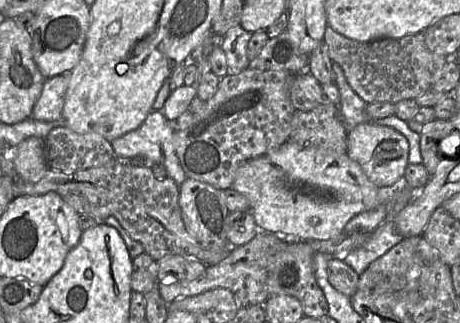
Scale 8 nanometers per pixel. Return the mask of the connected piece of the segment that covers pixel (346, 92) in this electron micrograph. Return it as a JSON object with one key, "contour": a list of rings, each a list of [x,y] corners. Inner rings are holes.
{"contour":[[[332,62],[334,72],[334,83],[339,91],[339,114],[347,131],[350,131],[360,123],[369,121],[366,114],[368,105],[356,94],[347,82],[343,69],[335,62]]]}

